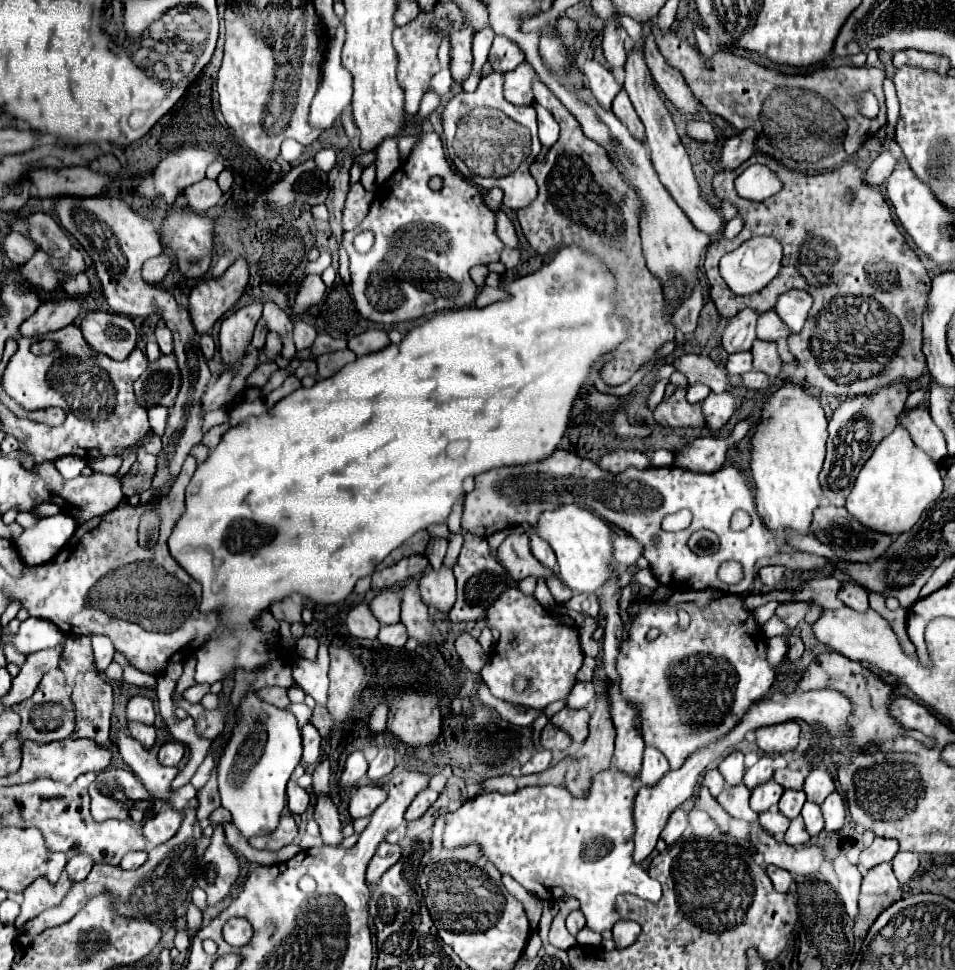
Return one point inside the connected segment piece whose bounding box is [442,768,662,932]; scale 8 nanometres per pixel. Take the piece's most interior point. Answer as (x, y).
(554, 844)

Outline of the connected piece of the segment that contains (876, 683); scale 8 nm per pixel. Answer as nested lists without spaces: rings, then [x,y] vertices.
[[[828,650],[820,656],[816,656],[808,668],[802,672],[802,676],[796,680],[796,692],[810,692],[810,690],[836,690],[842,692],[846,698],[850,698],[850,702],[854,704],[854,712],[848,718],[850,730],[852,730],[852,738],[854,738],[854,746],[862,750],[868,750],[866,746],[874,740],[884,740],[888,736],[914,736],[918,734],[918,730],[908,730],[896,726],[896,718],[892,718],[890,714],[890,702],[892,702],[892,686],[886,684],[878,674],[874,674],[872,670],[868,670],[866,666],[862,666],[860,662],[854,662],[834,650]]]

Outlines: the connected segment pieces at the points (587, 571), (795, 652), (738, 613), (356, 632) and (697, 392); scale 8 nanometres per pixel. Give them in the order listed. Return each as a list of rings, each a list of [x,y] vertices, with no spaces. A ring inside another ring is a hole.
[[[566,504],[556,510],[546,510],[544,514],[538,516],[534,530],[542,540],[546,540],[552,546],[556,560],[558,560],[558,576],[562,578],[562,582],[570,590],[582,592],[582,594],[598,592],[598,588],[604,582],[608,582],[610,578],[614,578],[616,572],[620,572],[620,566],[628,568],[628,566],[636,564],[636,560],[642,556],[642,546],[634,538],[630,538],[626,534],[622,534],[622,536],[616,534],[612,540],[612,532],[602,518],[598,518],[590,510],[574,506],[574,504]]]
[[[788,634],[786,640],[788,640],[788,660],[796,662],[804,652],[804,644],[802,644],[800,636],[796,636],[796,634]]]
[[[732,594],[714,600],[704,610],[700,610],[694,602],[676,606],[664,606],[662,602],[648,604],[632,620],[630,636],[622,642],[616,658],[616,670],[620,676],[622,698],[640,710],[640,730],[646,746],[658,748],[668,758],[672,770],[680,768],[696,750],[724,738],[774,682],[774,670],[766,658],[766,634],[756,624],[752,612],[744,610],[742,598]],[[678,608],[684,608],[692,618],[686,630],[676,628]],[[650,628],[662,630],[662,634],[652,642],[646,640],[646,632]]]
[[[358,604],[356,608],[352,608],[348,612],[346,626],[348,626],[352,636],[368,638],[368,640],[374,640],[378,636],[378,630],[380,630],[380,622],[374,618],[368,604]]]
[[[698,384],[698,386],[688,386],[688,394],[686,394],[686,398],[688,398],[690,404],[698,404],[698,402],[702,402],[708,394],[710,394],[710,388]]]

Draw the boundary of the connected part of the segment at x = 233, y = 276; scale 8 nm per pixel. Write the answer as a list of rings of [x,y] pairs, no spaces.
[[[236,260],[226,274],[216,280],[218,284],[200,284],[192,288],[188,312],[198,334],[206,334],[224,312],[228,312],[248,284],[246,260]]]

